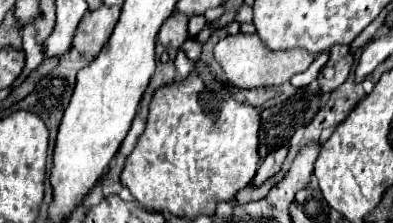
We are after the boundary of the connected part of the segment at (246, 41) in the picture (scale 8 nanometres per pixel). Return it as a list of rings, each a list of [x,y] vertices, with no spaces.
[[[228,35],[220,39],[214,47],[214,57],[222,65],[226,77],[240,89],[254,89],[254,87],[272,87],[282,85],[290,81],[292,75],[302,73],[310,67],[314,61],[314,55],[302,49],[290,49],[290,51],[272,51],[266,45],[262,45],[258,35]]]

